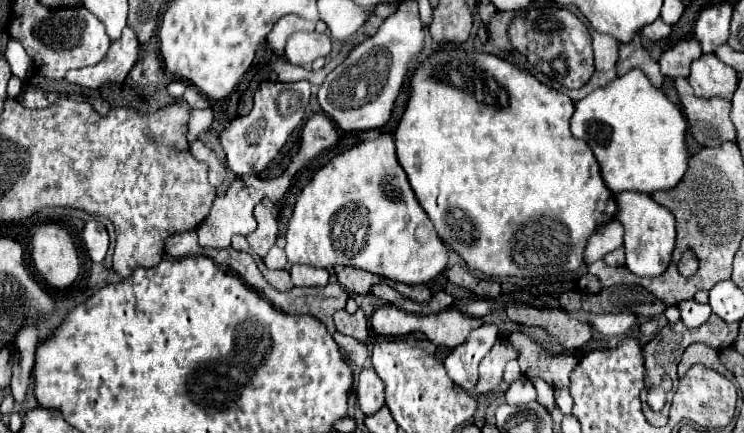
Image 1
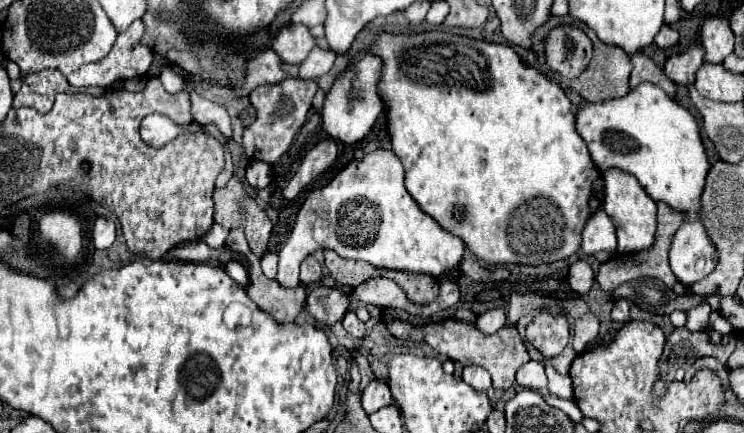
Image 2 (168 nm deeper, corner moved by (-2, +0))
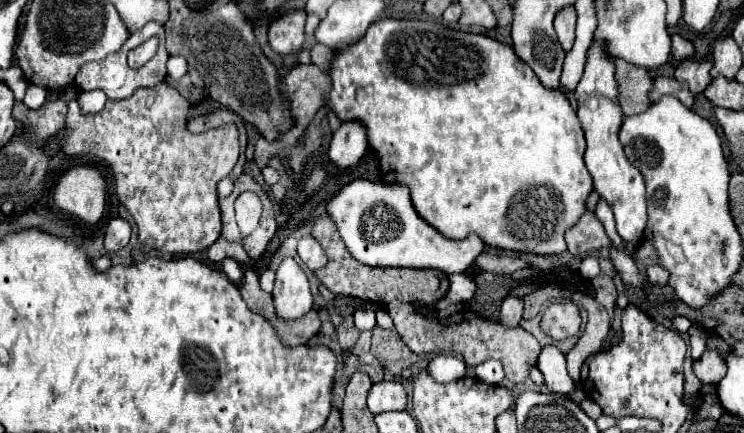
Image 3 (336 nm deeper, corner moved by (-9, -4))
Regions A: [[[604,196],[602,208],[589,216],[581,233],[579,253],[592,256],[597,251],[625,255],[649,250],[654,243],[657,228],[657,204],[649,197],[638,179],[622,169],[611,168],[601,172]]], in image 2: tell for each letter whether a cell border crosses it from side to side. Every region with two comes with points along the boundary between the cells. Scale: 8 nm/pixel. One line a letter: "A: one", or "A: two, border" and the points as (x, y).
A: two, border (602, 207), (614, 226), (618, 242), (618, 253)

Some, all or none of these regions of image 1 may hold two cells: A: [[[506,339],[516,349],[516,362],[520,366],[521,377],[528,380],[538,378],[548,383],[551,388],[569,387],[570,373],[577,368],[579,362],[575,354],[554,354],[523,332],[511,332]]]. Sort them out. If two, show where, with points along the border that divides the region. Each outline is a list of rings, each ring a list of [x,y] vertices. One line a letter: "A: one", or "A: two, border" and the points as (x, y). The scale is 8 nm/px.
A: one

